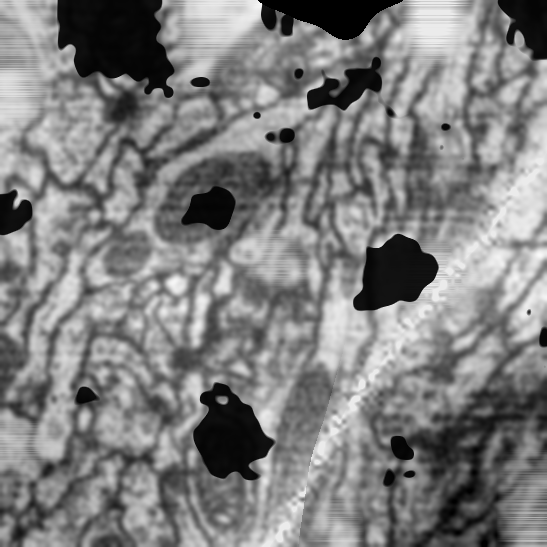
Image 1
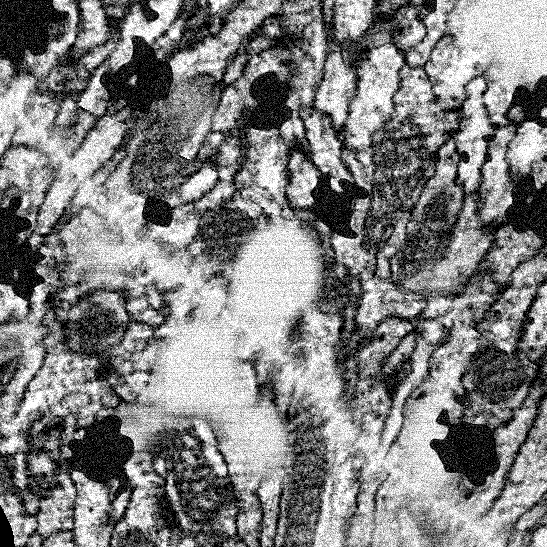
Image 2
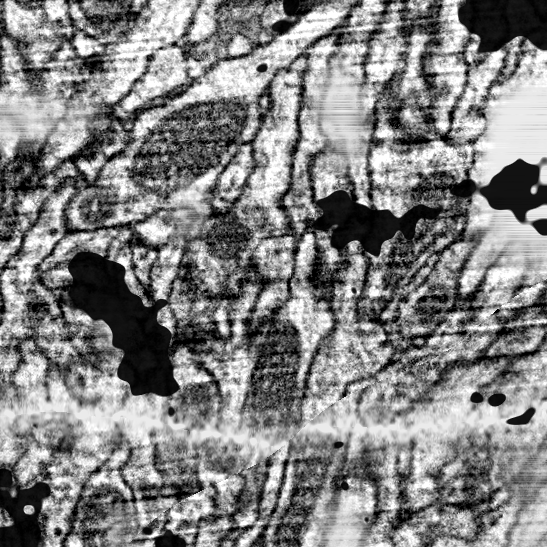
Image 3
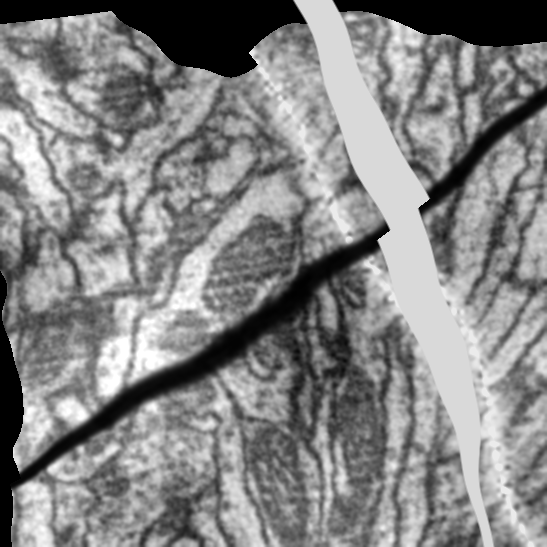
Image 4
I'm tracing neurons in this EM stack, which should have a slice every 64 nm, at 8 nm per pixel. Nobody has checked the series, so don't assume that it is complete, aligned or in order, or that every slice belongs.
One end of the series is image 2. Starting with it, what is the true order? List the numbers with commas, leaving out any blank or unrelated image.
2, 3, 1, 4

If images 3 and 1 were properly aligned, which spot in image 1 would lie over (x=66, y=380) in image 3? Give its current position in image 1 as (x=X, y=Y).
(x=94, y=429)

